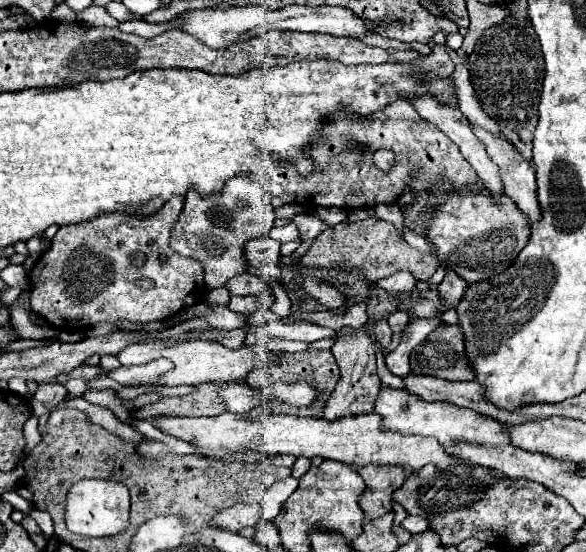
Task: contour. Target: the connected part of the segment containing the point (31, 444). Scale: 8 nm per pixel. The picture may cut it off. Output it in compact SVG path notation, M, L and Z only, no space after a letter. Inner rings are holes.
M32 415L23 426L23 434L26 442L26 450L29 452L42 440L38 430L38 417Z

